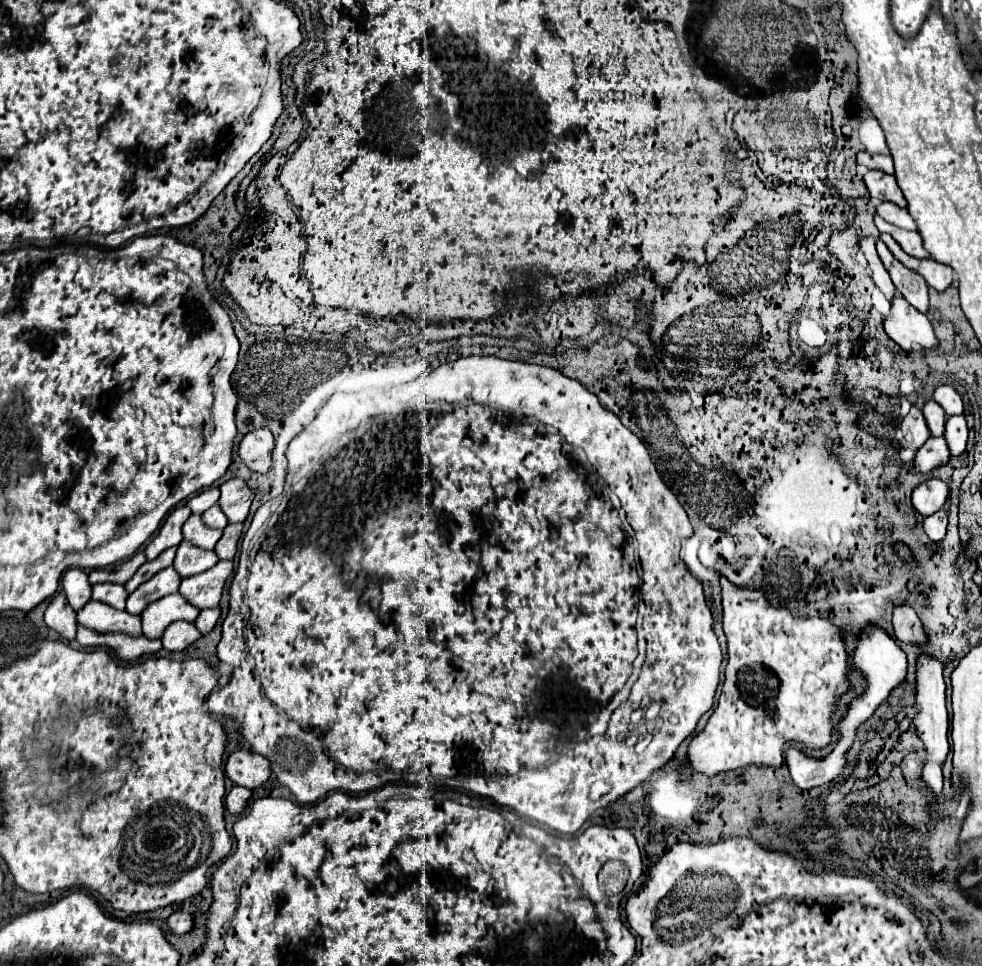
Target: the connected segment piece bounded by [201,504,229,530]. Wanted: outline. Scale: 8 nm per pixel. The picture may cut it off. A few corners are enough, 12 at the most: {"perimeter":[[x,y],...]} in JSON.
{"perimeter":[[215,504],[203,516],[209,528],[225,528],[227,516]]}

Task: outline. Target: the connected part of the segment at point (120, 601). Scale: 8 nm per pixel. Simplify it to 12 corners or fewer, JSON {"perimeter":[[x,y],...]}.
{"perimeter":[[95,584],[91,598],[125,610],[127,592],[119,584]]}

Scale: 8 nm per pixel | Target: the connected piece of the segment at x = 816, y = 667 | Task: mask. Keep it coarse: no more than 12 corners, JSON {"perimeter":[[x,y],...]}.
{"perimeter":[[721,578],[729,662],[695,770],[823,748],[849,656]]}

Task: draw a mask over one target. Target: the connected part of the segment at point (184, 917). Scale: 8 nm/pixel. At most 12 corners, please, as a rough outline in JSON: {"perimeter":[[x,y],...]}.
{"perimeter":[[173,912],[167,926],[173,934],[185,934],[193,926],[187,912]]}

